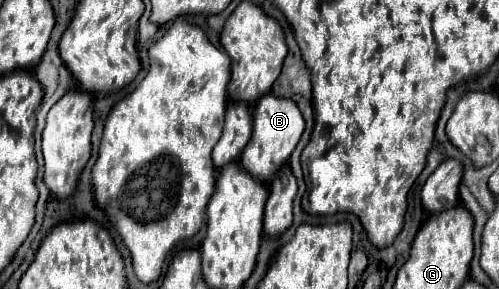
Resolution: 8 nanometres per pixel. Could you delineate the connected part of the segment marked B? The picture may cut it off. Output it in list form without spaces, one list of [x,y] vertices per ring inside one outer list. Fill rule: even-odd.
[[[274,93],[264,95],[262,99],[256,101],[256,107],[254,107],[254,131],[242,153],[242,159],[240,159],[242,167],[248,173],[256,175],[256,179],[260,179],[262,183],[270,183],[272,175],[290,159],[302,133],[304,133],[304,117],[298,105],[292,99],[276,97]]]

